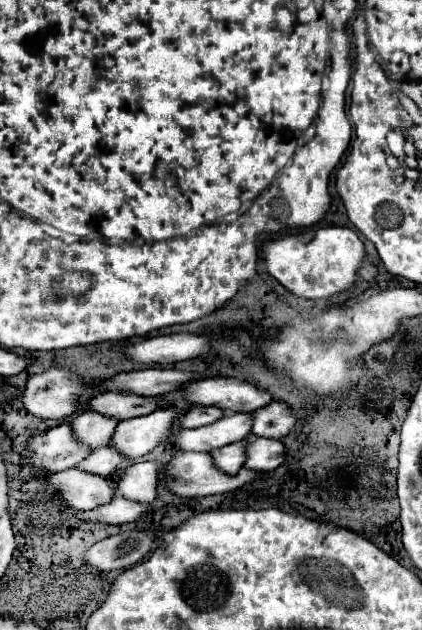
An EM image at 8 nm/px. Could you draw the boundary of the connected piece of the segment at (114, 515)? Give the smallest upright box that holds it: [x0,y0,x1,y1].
[68,496,150,524]

